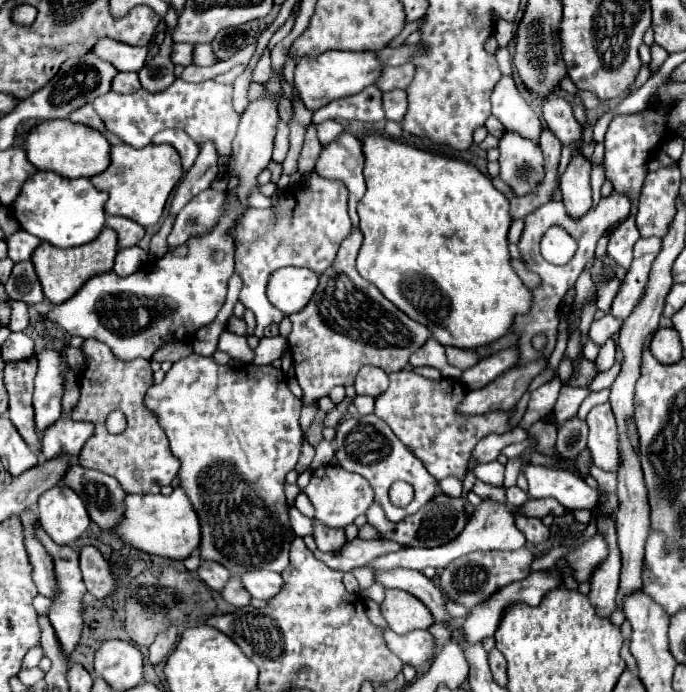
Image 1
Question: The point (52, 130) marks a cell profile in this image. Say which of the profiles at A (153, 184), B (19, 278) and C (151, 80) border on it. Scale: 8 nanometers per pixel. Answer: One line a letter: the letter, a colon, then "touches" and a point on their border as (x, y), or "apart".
A: touches (106, 168)
B: apart
C: apart

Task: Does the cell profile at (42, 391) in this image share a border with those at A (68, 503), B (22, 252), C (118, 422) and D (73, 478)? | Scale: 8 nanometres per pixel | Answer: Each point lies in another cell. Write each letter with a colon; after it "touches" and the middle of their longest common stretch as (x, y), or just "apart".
A: apart
B: apart
C: apart
D: apart

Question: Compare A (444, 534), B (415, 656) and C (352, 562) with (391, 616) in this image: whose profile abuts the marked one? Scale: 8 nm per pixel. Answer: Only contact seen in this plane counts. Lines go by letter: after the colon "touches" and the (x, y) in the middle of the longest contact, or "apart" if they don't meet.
A: apart
B: touches (406, 633)
C: apart

